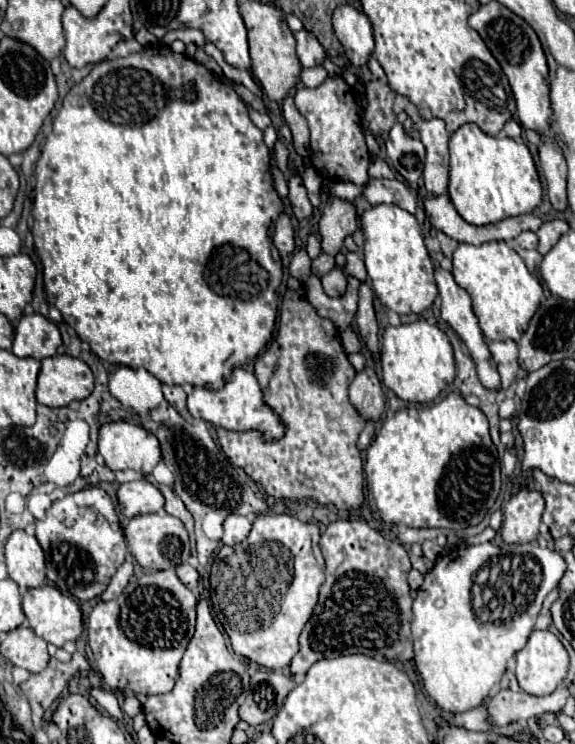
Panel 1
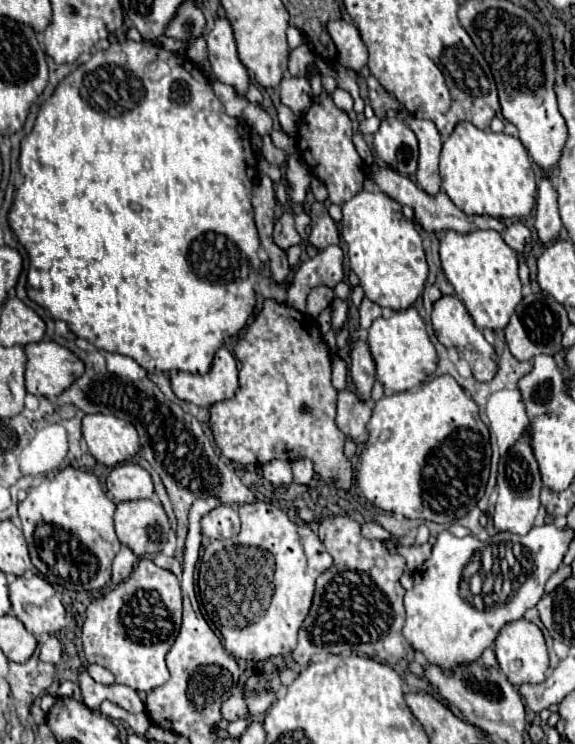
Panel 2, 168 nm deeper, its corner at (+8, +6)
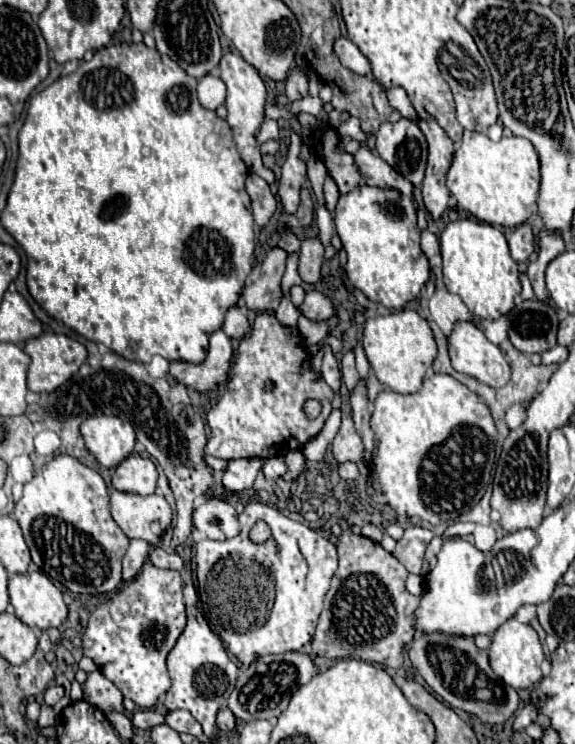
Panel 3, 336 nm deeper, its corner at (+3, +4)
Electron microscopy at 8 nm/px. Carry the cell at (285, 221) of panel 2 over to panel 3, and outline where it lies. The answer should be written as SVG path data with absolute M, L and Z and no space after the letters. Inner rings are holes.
M273 247L263 265L259 281L251 283L247 289L243 289L245 305L253 311L275 311L281 301L281 277L285 273L289 253L281 247Z

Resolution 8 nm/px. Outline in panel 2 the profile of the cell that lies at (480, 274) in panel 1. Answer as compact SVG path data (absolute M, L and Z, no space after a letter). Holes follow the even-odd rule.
M476 229L472 233L446 231L440 239L440 263L446 279L464 303L476 327L504 329L516 305L522 301L522 283L518 277L518 257L504 243L498 231Z

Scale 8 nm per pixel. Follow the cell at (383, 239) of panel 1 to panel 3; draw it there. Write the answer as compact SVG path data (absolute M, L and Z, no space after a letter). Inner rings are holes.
M359 185L351 193L341 195L335 209L335 227L347 251L349 281L371 301L381 303L389 309L403 309L409 301L413 301L419 295L421 287L429 281L431 267L429 267L429 259L421 249L421 231L417 227L415 205L399 191Z

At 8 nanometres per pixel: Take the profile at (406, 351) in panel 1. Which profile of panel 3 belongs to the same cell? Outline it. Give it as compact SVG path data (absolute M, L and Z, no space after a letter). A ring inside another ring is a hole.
M413 309L395 311L377 319L367 319L363 329L365 355L375 377L395 393L415 393L421 389L427 369L437 357L437 345L429 323Z

